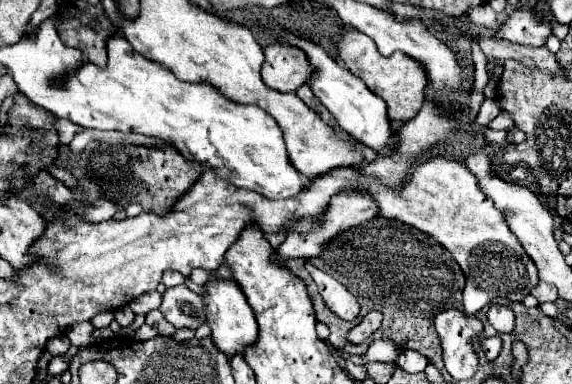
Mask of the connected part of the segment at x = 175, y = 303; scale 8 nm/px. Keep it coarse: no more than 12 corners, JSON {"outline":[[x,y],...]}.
{"outline":[[185,284],[163,294],[159,310],[175,328],[205,322],[201,296]]}

